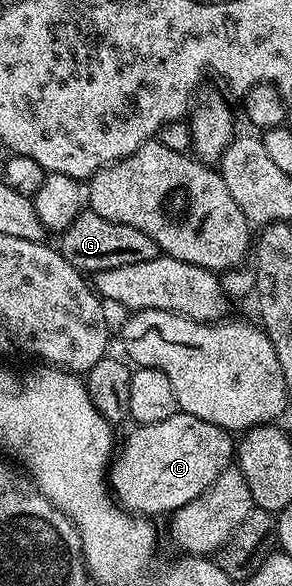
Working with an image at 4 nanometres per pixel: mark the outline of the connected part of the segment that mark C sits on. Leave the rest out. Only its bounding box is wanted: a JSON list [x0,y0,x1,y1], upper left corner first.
[107,410,235,517]

